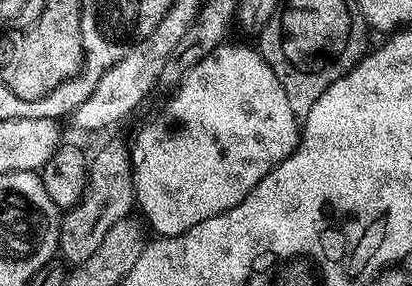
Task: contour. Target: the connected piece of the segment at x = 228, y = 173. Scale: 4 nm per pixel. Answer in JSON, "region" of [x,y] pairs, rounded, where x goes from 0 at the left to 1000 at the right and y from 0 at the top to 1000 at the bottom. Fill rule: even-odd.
{"region":[[[539,154],[524,161],[512,185],[493,210],[483,210],[464,241],[437,262],[430,318],[403,350],[391,371],[391,388],[374,413],[362,413],[333,455],[333,472],[323,483],[323,517],[318,510],[318,605],[323,612],[323,675],[328,682],[330,717],[337,734],[352,745],[350,773],[362,773],[359,801],[374,822],[413,832],[427,818],[454,811],[454,797],[473,797],[493,769],[502,769],[524,748],[551,741],[570,727],[648,615],[672,584],[689,552],[706,545],[726,493],[726,420],[716,392],[706,392],[706,364],[697,364],[697,322],[687,322],[687,294],[677,294],[677,266],[658,252],[648,210],[638,210],[631,171],[604,161],[556,161]]]}

